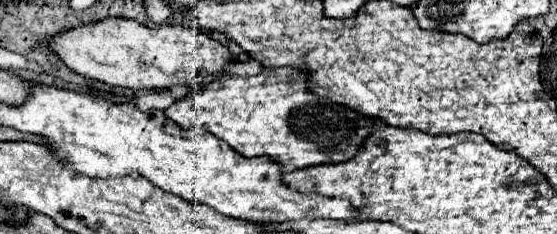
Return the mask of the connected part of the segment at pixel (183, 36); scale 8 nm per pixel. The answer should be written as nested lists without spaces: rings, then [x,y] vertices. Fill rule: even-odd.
[[[108,17],[96,23],[84,23],[80,27],[72,27],[68,31],[62,31],[58,37],[52,37],[48,43],[50,43],[48,49],[54,55],[58,55],[68,69],[80,73],[82,77],[128,89],[170,89],[174,85],[192,88],[196,84],[210,83],[212,79],[220,77],[224,73],[224,67],[236,59],[228,47],[210,39],[210,35],[206,35],[200,29],[190,29],[184,25],[146,27],[134,19],[122,19],[122,17]]]

